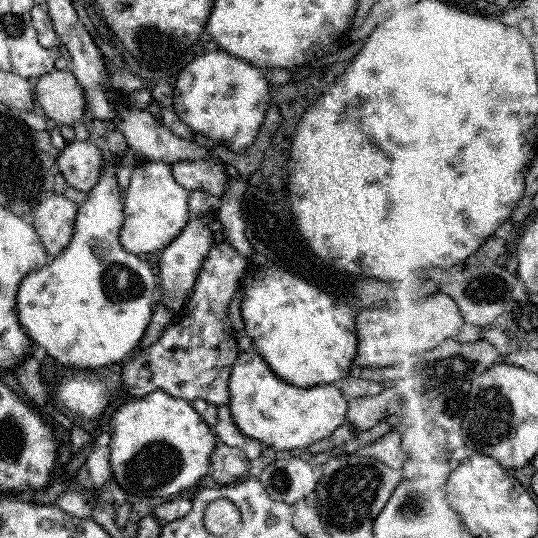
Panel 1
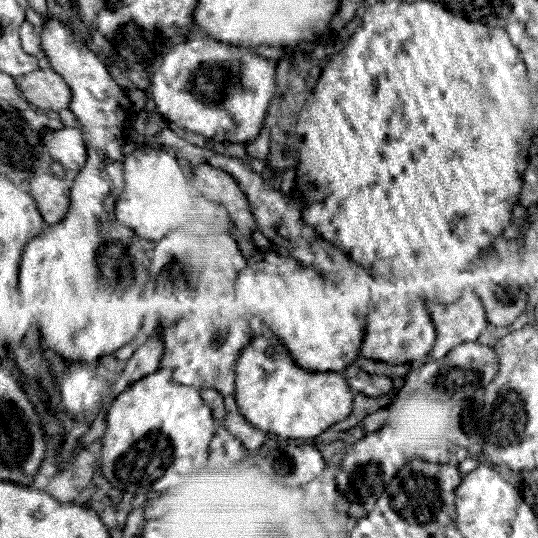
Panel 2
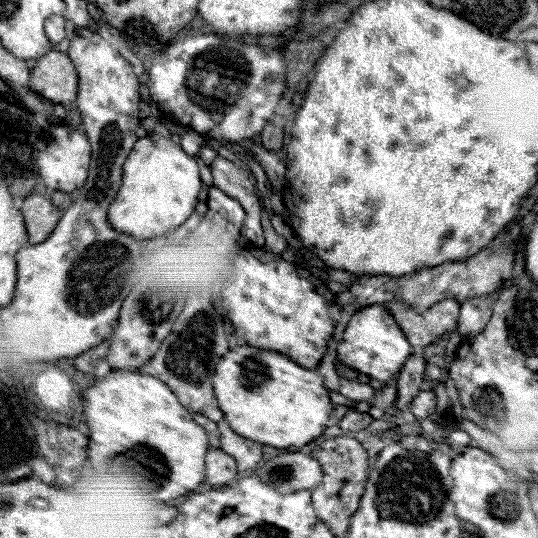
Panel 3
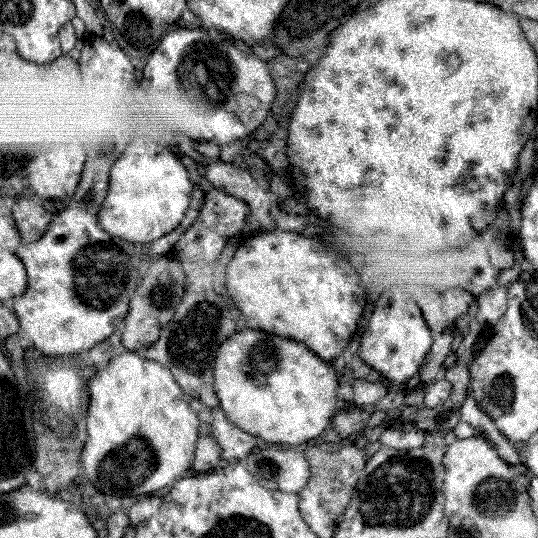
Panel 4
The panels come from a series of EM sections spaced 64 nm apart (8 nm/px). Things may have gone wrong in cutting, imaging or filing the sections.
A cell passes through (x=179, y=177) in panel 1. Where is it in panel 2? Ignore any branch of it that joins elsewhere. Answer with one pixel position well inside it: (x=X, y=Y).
(x=217, y=186)

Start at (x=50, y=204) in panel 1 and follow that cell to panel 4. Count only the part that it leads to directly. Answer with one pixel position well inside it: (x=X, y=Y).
(x=32, y=219)

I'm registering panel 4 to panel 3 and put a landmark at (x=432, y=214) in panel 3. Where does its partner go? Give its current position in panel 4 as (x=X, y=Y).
(x=426, y=198)

